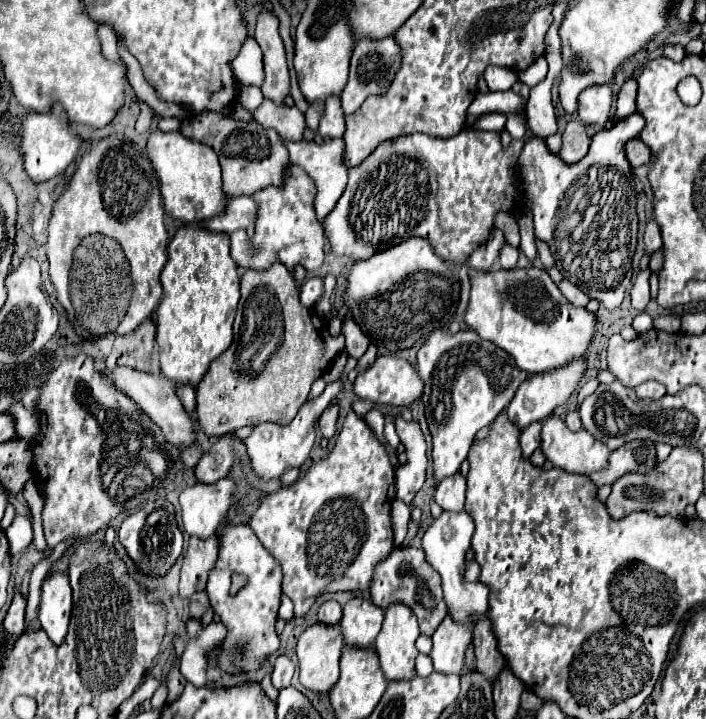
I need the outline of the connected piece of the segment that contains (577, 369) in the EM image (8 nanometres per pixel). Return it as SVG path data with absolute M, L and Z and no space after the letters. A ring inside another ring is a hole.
M585 357L581 361L571 361L569 365L565 365L565 369L557 369L553 373L541 373L541 375L529 377L527 381L521 383L513 401L507 407L509 421L515 423L519 429L525 429L529 423L549 417L559 405L563 405L575 393L579 381L583 379L583 373L585 373Z

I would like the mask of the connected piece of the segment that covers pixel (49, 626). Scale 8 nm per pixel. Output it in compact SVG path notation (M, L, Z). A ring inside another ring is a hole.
M53 571L41 587L39 623L53 643L65 639L71 617L71 587L67 573Z

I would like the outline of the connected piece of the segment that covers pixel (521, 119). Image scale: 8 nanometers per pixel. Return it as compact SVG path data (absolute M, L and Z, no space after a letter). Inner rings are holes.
M523 111L507 115L507 125L505 125L505 129L509 131L509 135L511 135L513 139L521 139L521 137L525 135L525 131L527 131L527 125L525 125L525 115L523 115Z

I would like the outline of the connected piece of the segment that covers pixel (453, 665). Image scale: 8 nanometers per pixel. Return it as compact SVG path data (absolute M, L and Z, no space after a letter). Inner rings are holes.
M447 617L441 621L437 631L433 633L433 649L431 659L433 667L441 673L463 673L465 669L465 651L471 641L471 625L469 621L455 621Z

